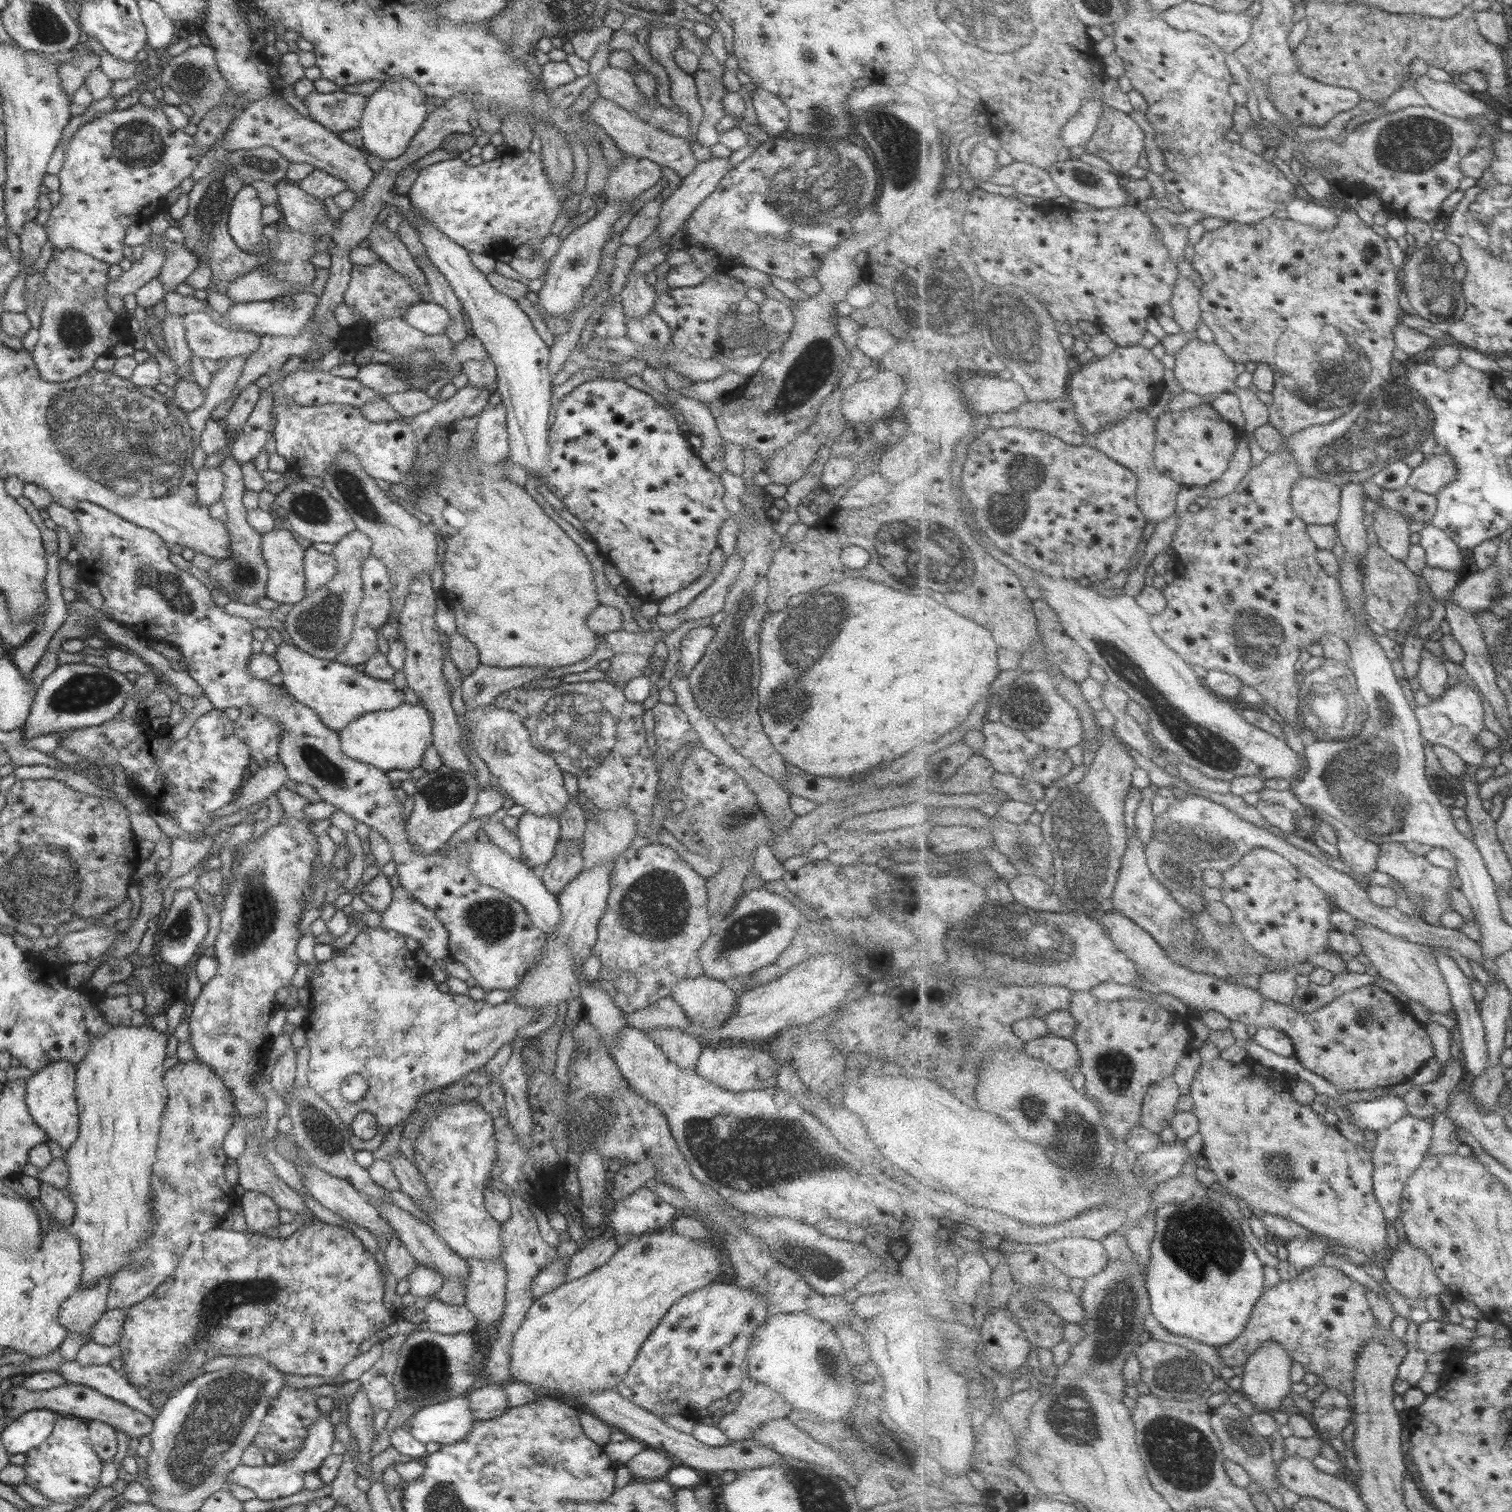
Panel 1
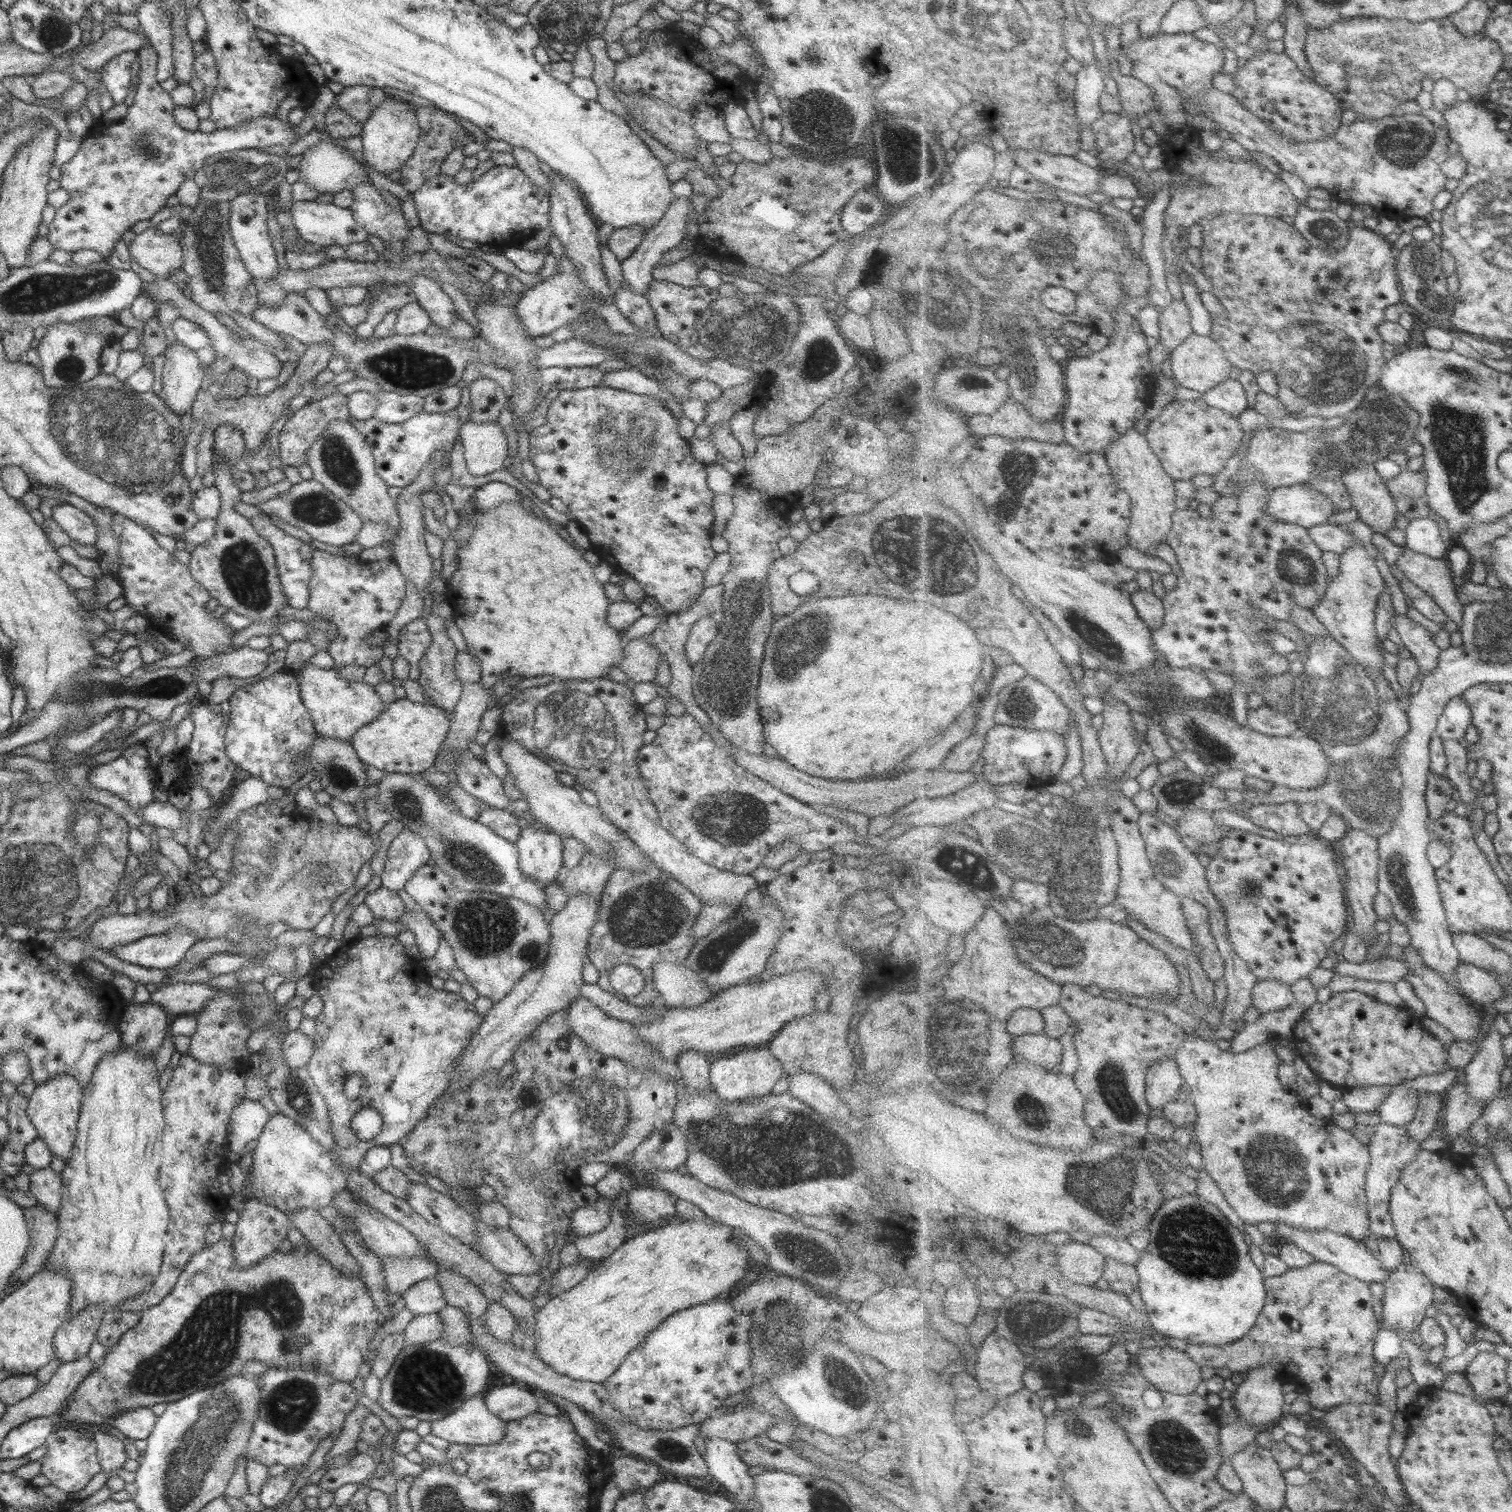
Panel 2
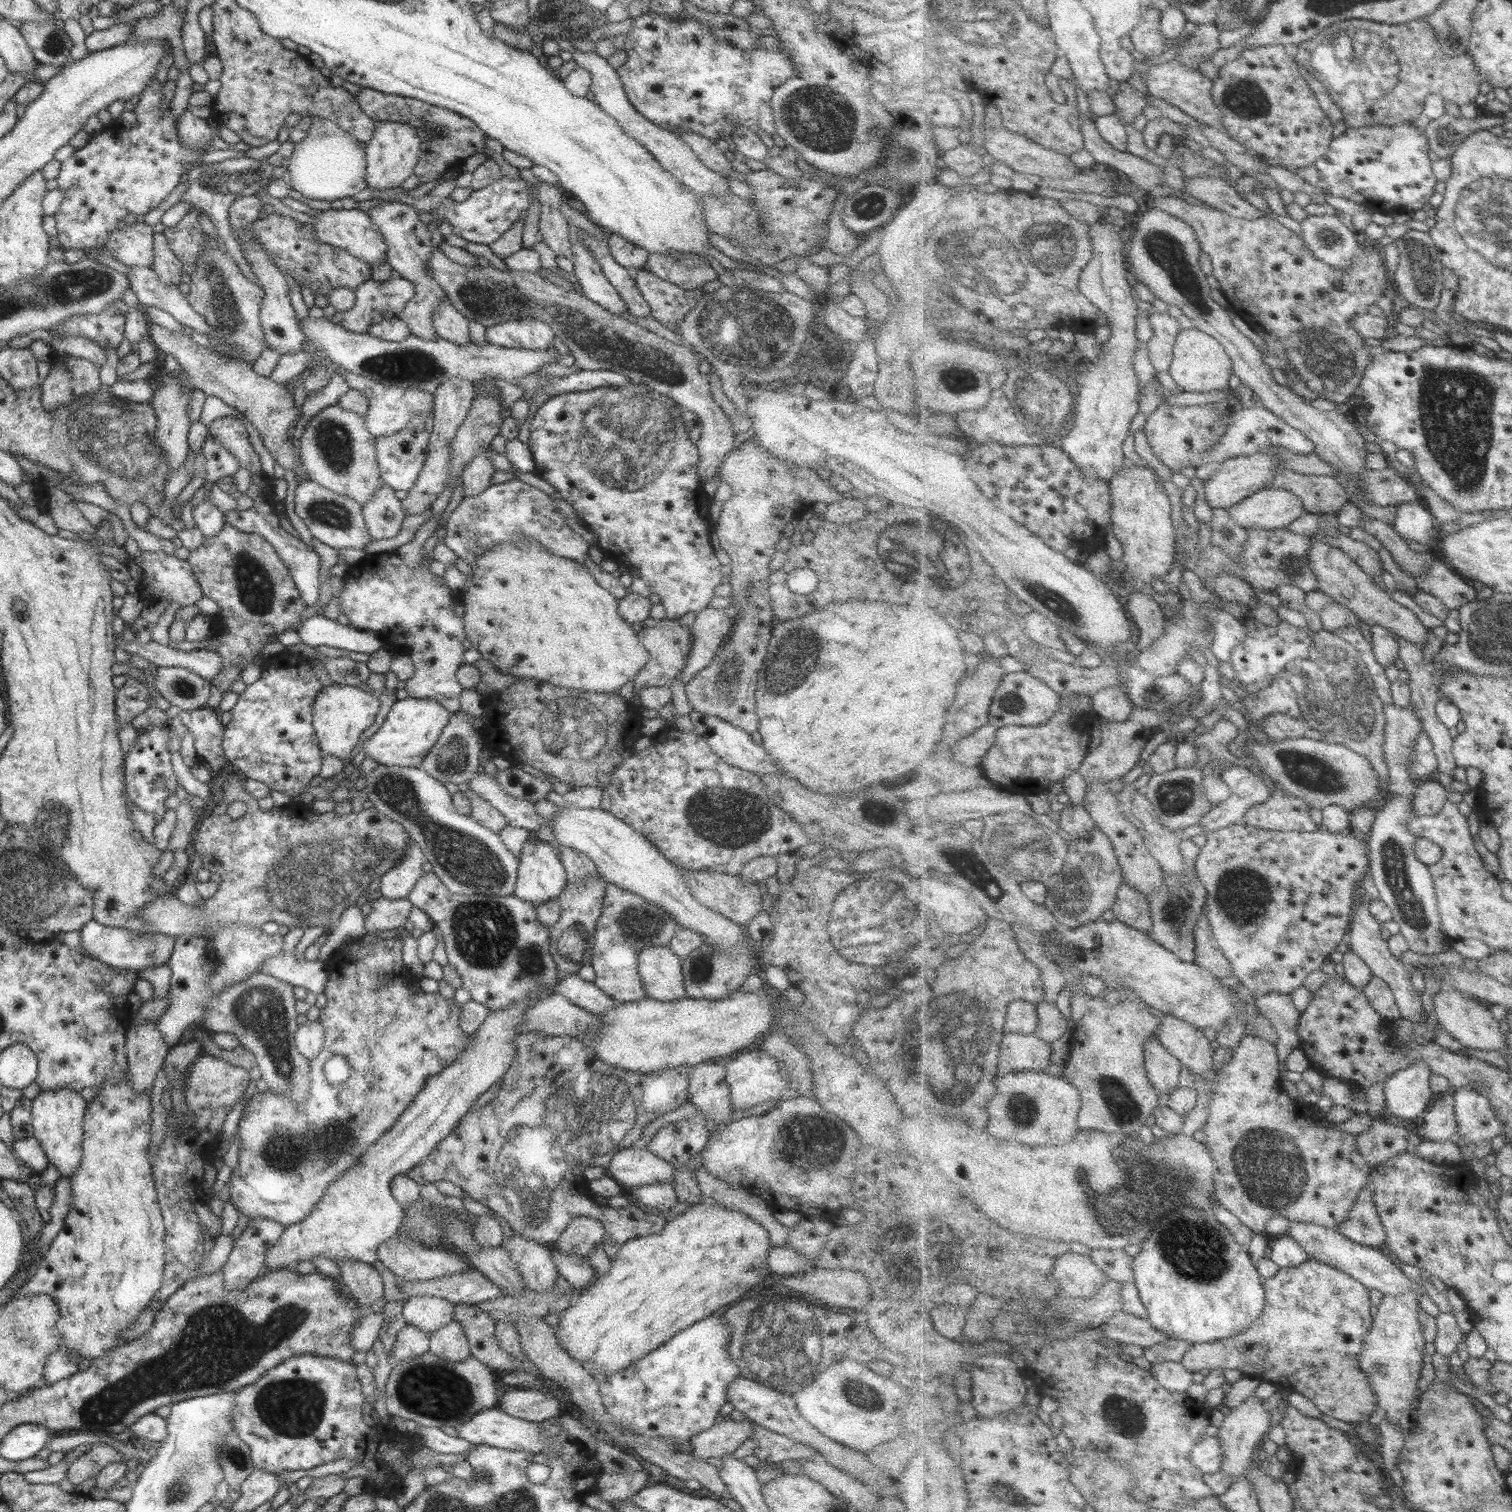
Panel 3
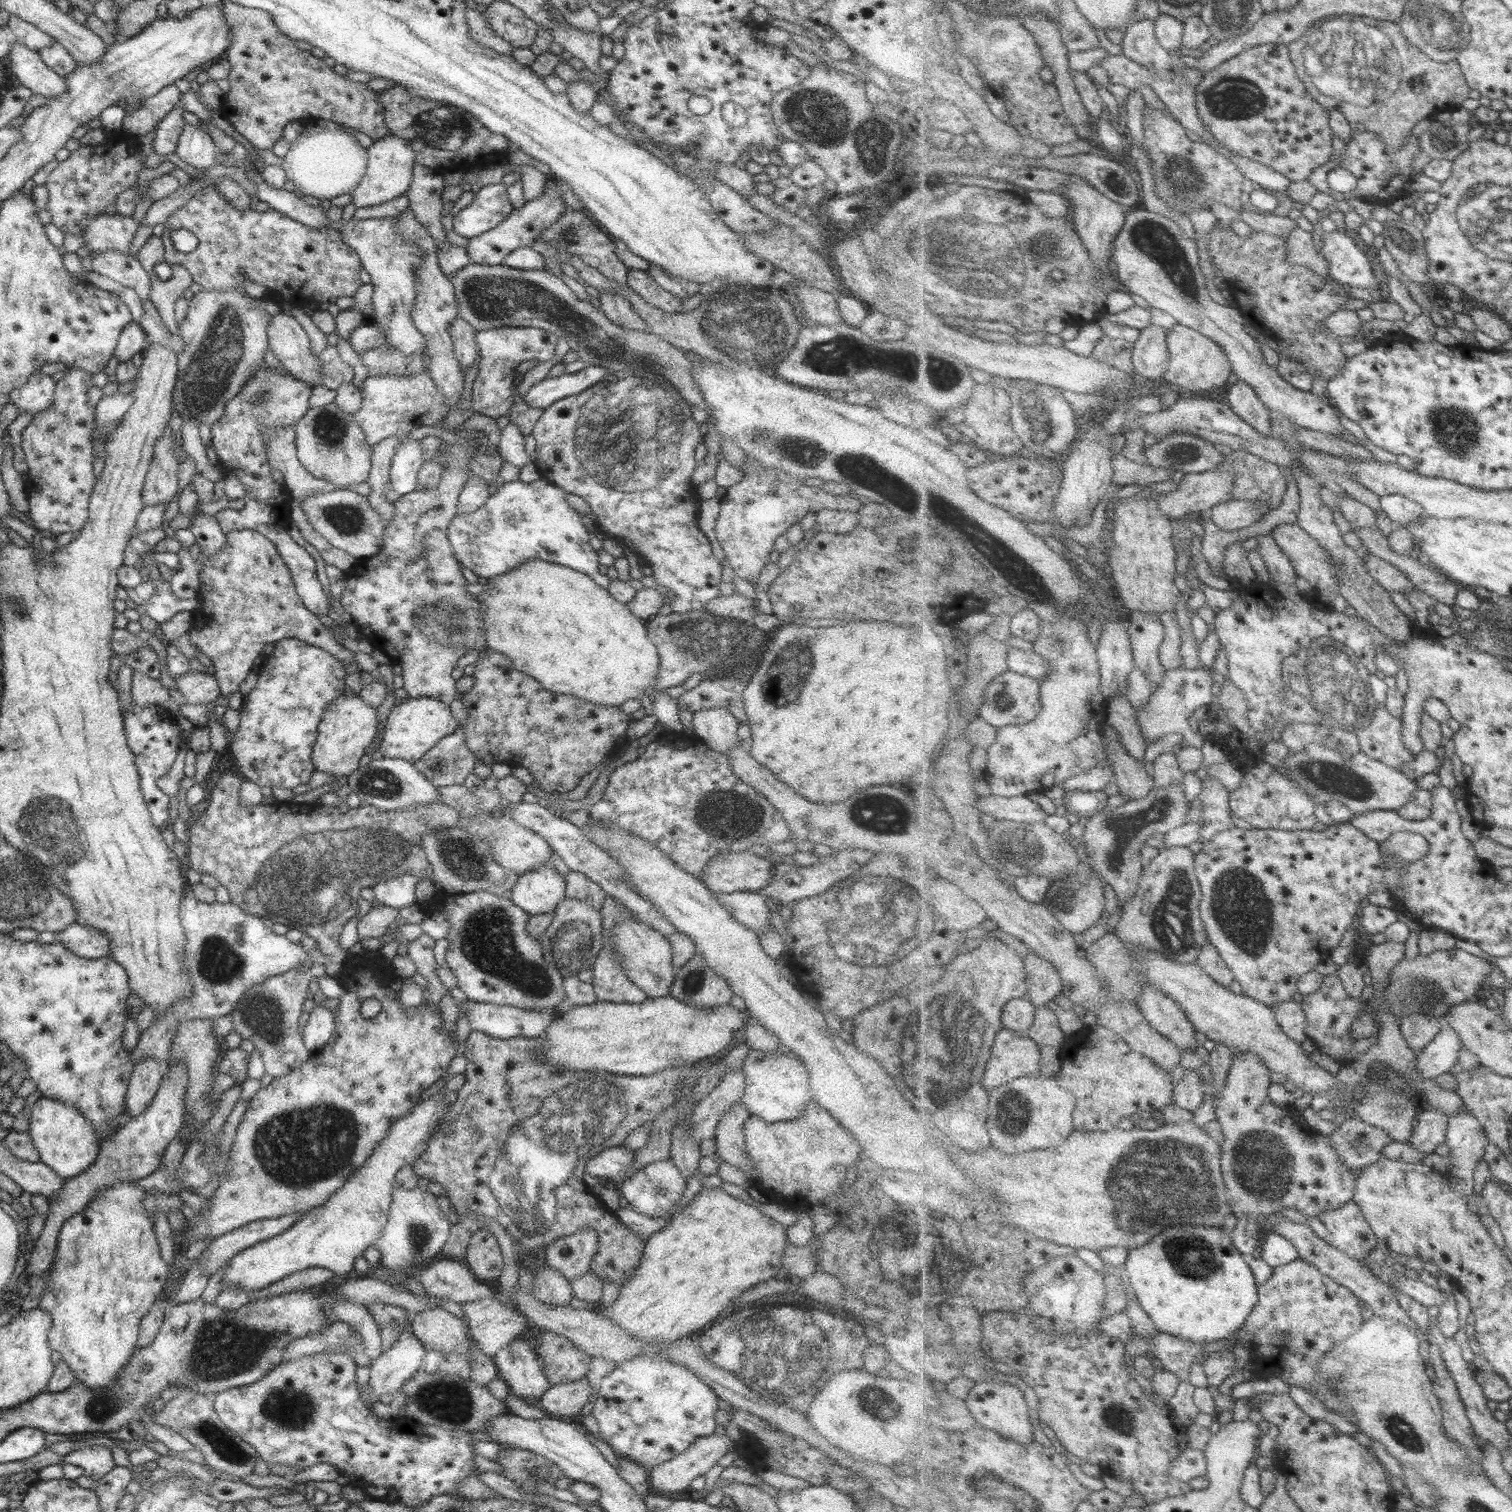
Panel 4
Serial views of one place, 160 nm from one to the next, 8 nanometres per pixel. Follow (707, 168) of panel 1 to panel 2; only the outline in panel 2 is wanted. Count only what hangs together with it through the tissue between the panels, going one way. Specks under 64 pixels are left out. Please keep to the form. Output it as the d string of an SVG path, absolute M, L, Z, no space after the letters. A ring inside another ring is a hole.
M677 197L675 198L666 209L664 216L655 224L652 230L645 232L645 238L640 242L634 252L621 262L621 269L627 287L632 292L646 295L650 290L651 284L655 281L653 277L654 267L658 265L662 255L667 253L673 248L678 248L681 244L681 240L686 235L687 229L687 217L690 212L692 200L688 197Z

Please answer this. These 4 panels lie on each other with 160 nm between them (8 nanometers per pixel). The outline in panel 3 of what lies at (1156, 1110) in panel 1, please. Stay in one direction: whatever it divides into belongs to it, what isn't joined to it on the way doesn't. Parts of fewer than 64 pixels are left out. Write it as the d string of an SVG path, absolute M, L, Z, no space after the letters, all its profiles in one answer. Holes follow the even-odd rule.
M1153 1036L1146 1043L1145 1054L1149 1077L1162 1096L1173 1093L1181 1086L1184 1064L1162 1045L1160 1037Z

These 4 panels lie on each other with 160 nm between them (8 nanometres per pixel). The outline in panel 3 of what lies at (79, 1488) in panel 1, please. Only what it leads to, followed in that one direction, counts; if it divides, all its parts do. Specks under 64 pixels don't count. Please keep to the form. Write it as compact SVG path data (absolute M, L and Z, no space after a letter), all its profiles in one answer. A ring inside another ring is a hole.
M94 1446L88 1452L84 1452L82 1456L78 1456L76 1460L72 1460L68 1464L66 1470L66 1478L78 1486L85 1480L97 1477L103 1469L112 1462L128 1462L124 1459L124 1454L120 1454L110 1446Z

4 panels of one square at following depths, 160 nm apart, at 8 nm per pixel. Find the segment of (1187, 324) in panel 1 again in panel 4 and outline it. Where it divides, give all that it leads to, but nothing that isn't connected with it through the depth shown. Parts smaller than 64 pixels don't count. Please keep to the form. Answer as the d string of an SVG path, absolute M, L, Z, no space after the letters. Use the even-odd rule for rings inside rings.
M1150 325L1135 343L1132 357L1135 372L1147 382L1164 377L1171 365L1171 352L1166 327Z

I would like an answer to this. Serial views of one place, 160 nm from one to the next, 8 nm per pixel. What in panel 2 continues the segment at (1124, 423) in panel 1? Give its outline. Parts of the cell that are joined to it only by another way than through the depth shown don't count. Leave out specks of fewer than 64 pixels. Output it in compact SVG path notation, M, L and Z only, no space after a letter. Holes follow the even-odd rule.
M1136 428L1126 432L1126 436L1122 436L1122 440L1114 444L1114 448L1110 448L1107 460L1118 485L1132 496L1133 516L1129 530L1131 546L1149 556L1156 546L1166 543L1173 532L1173 517L1178 511L1177 481L1166 471L1161 458L1154 453L1147 433L1142 434Z

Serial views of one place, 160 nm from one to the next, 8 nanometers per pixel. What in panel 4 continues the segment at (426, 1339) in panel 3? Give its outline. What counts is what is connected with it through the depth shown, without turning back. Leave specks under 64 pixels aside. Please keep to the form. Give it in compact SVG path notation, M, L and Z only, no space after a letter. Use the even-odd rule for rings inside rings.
M411 1328L400 1333L398 1340L372 1361L368 1398L378 1402L384 1394L396 1395L421 1368L427 1351Z

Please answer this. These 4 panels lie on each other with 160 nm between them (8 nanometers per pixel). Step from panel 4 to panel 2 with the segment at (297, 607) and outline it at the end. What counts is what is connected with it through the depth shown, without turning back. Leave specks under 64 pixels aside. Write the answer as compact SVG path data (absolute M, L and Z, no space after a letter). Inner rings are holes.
M215 456L214 485L221 494L221 510L216 518L215 533L210 540L199 544L191 554L189 565L194 580L200 583L212 598L236 614L250 617L255 622L277 618L277 611L287 604L278 581L278 569L273 548L256 532L253 524L234 507L241 502L242 493L234 483L234 470L222 456Z

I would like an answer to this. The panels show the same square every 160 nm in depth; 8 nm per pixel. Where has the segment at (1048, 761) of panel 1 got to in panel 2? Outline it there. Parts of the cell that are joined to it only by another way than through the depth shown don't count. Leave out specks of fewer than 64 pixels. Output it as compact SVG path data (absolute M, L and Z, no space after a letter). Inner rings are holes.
M997 724L986 735L987 745L983 752L985 759L983 774L994 785L1012 785L1012 782L1018 782L1020 776L1026 778L1026 782L1031 788L1034 778L1038 778L1040 782L1048 782L1062 772L1062 768L1070 756L1068 746L1066 746L1067 737L1058 733ZM1020 766L1022 766L1022 774L1018 774Z

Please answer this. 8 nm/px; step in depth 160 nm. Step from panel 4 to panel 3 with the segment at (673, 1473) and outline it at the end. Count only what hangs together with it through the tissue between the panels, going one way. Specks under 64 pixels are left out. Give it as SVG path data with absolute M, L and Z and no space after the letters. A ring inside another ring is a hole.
M747 1418L742 1422L718 1421L708 1430L691 1438L692 1454L696 1460L702 1462L733 1454L745 1440L751 1439L752 1433L754 1433L754 1426Z

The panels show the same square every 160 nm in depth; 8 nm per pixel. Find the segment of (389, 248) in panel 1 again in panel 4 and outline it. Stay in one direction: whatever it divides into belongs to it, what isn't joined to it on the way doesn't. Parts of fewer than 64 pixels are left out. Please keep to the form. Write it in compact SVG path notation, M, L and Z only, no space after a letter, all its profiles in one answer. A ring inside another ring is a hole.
M460 315L449 324L449 335L452 339L453 349L457 361L463 370L463 374L479 356L476 333L477 330Z

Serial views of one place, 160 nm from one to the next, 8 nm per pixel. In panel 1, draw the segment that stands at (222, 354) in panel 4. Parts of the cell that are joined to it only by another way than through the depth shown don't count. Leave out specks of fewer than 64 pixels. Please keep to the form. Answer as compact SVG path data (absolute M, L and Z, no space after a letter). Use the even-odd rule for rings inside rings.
M224 147L210 150L208 155L217 160L217 167L210 171L204 178L198 179L189 192L189 207L184 218L178 219L178 230L184 233L183 245L195 255L206 258L212 270L211 284L206 288L216 289L221 294L227 294L226 285L234 279L248 274L256 266L271 262L268 249L257 253L244 252L234 243L229 234L229 214L236 193L243 187L243 182L238 178L233 166L225 161L225 156L230 151Z

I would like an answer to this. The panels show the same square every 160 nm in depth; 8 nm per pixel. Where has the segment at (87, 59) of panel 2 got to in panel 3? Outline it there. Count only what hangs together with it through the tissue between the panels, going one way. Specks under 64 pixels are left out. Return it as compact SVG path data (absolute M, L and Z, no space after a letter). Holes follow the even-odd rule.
M171 3L163 6L153 18L136 19L130 38L137 40L137 42L168 40L176 55L175 65L178 69L186 69L191 64L186 59L183 45L182 27L184 22L184 13Z

